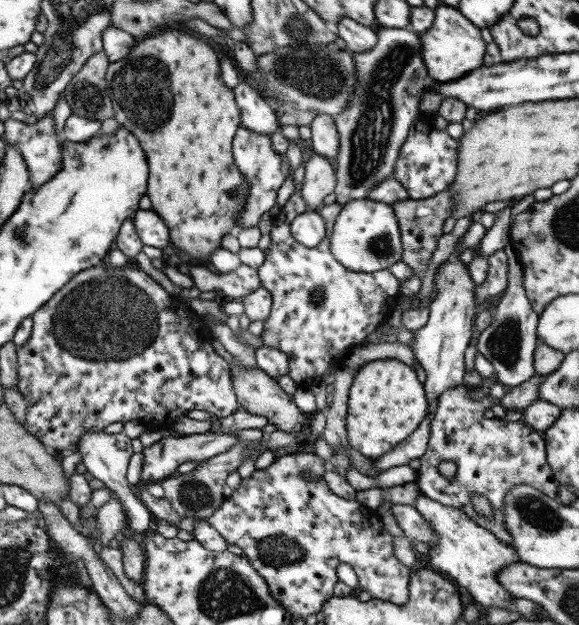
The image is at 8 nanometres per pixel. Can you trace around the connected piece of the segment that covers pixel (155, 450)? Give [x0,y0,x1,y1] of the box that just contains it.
[141,433,241,485]

